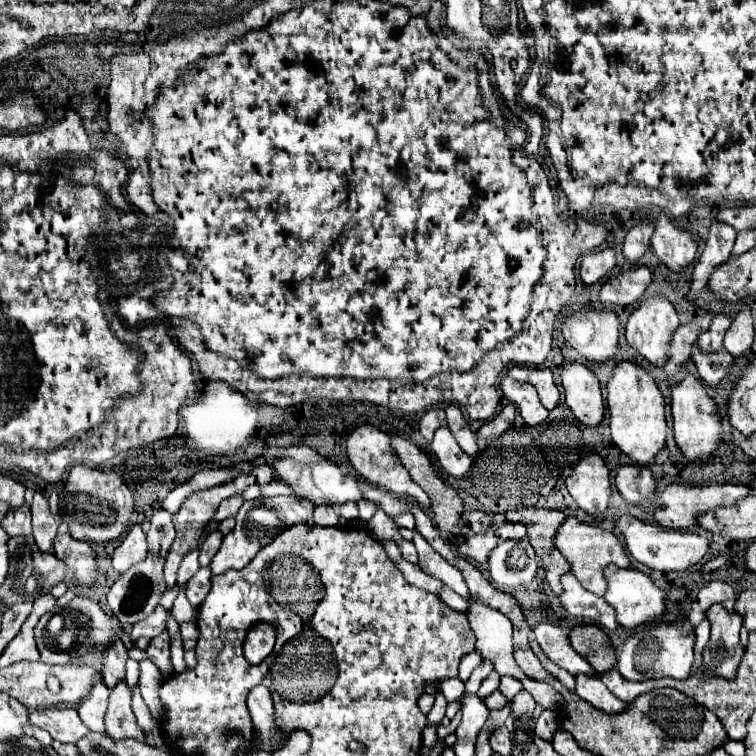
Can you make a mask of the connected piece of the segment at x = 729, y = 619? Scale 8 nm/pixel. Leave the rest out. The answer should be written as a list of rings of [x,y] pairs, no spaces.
[[[712,605],[706,615],[710,621],[710,641],[702,653],[702,667],[732,681],[744,655],[738,635],[742,619],[736,613],[726,613],[722,605]]]

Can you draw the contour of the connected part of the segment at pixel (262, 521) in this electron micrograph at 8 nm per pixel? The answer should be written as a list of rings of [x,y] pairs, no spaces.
[[[296,495],[290,497],[260,497],[254,501],[246,501],[242,505],[242,509],[236,515],[236,527],[222,539],[222,545],[218,549],[218,553],[214,555],[210,569],[214,575],[224,573],[226,569],[242,569],[248,565],[248,561],[264,547],[268,545],[276,533],[266,533],[264,527],[292,527],[296,523],[312,523],[312,509],[314,505],[306,499],[300,499]]]

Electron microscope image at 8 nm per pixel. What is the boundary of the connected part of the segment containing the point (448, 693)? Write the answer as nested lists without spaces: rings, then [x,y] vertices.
[[[460,677],[444,679],[444,681],[440,683],[440,691],[444,693],[446,701],[456,701],[456,699],[460,699],[462,693],[464,693],[464,681],[462,681]]]

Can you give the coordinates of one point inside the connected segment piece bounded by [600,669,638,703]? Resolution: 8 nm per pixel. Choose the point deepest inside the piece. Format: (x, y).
(623, 689)

